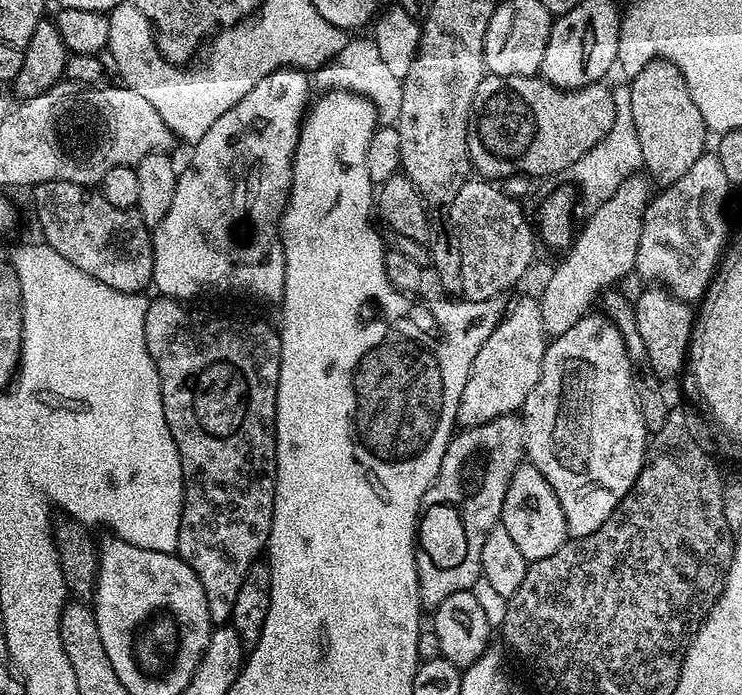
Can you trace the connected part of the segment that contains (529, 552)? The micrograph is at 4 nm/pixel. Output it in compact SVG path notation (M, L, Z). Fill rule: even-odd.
M521 462L510 478L510 486L506 486L506 498L502 502L500 524L514 538L518 550L529 562L550 558L554 550L563 546L569 539L566 518L562 514L562 506L558 506L558 498L554 490L550 490L550 482L542 478L542 474L532 464Z

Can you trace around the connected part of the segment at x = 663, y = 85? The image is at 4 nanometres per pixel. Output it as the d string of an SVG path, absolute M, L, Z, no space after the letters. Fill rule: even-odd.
M651 60L639 74L631 77L630 97L631 113L634 116L634 125L642 150L643 171L656 186L667 186L678 182L690 170L690 166L694 166L694 162L698 162L698 158L704 155L710 139L708 127L702 118L702 110L694 106L694 98L690 98L690 90L678 66L674 66L669 60Z

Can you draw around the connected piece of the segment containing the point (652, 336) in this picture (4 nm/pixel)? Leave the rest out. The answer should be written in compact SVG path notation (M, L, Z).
M660 286L649 287L649 292L644 292L640 297L635 297L636 325L638 334L642 334L642 342L646 346L646 358L650 362L652 372L662 382L672 380L680 371L685 371L686 361L690 356L690 345L694 331L694 308L691 303L680 300L671 292Z

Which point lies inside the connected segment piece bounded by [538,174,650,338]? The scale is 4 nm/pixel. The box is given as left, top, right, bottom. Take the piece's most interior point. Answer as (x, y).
(606, 249)

